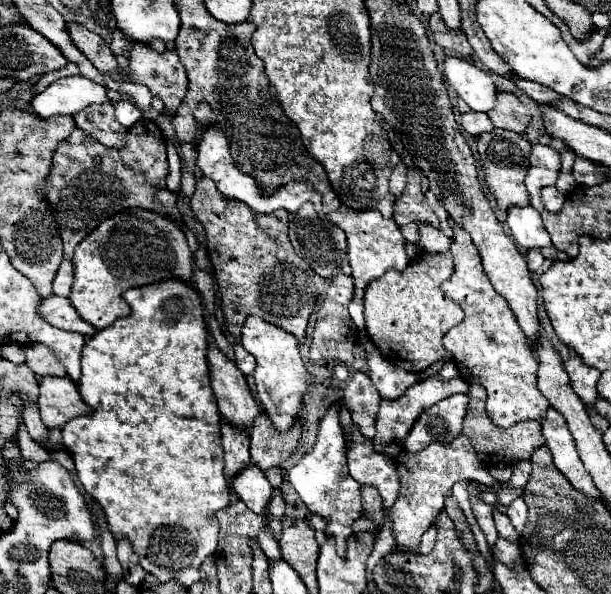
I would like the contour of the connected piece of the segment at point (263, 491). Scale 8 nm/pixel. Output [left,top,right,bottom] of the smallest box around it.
[232,464,274,514]

